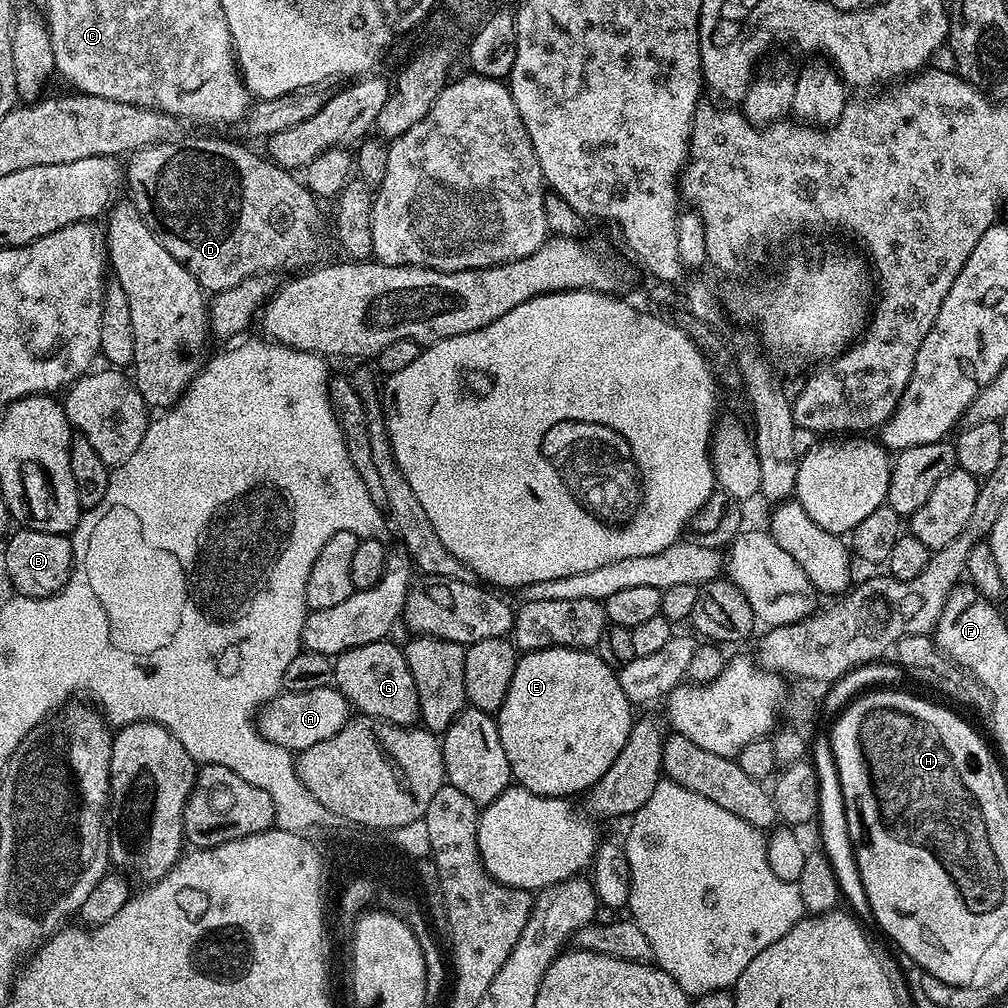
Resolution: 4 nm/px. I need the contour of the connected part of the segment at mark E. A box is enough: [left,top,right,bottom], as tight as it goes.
[496,648,634,798]

